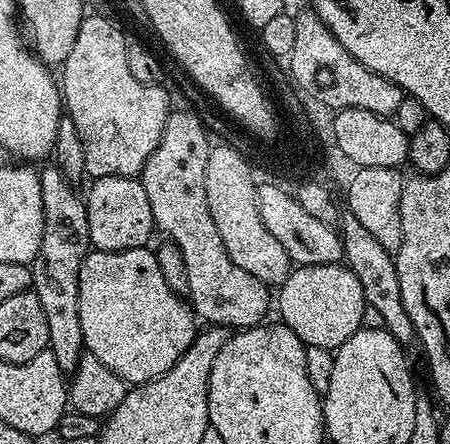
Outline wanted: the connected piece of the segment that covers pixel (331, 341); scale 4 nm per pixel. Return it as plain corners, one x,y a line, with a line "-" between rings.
341,263
308,266
307,268
298,266
291,271
285,283
277,289
276,312
277,308
279,314
282,315
279,316
281,323
290,328
292,334
296,334
296,338
300,338
307,348
320,346
337,350
341,344
348,342
348,338
352,338
352,334
356,334
359,328
363,327
362,319
364,318
366,299
364,290
360,290
360,282
356,278
356,274
352,274
349,267
343,266

